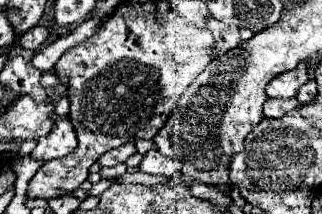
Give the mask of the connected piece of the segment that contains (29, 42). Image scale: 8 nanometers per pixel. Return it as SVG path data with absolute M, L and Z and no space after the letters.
M35 26L33 30L29 30L27 34L23 34L23 36L19 38L19 44L21 44L23 48L37 50L37 48L47 40L47 36L49 36L47 28L43 28L43 26Z

